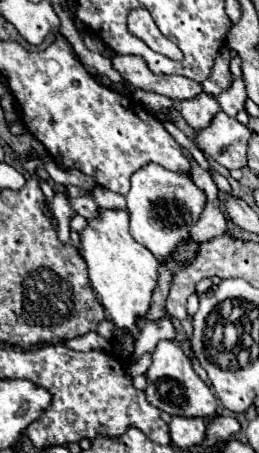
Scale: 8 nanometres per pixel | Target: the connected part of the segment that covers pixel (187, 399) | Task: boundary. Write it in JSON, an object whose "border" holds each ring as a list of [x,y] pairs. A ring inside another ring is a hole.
{"border":[[[162,340],[154,354],[152,354],[152,366],[146,372],[148,376],[148,388],[146,396],[148,400],[160,408],[162,412],[168,412],[170,416],[184,416],[184,418],[210,418],[216,414],[216,396],[212,394],[210,386],[192,370],[190,360],[174,340]]]}

